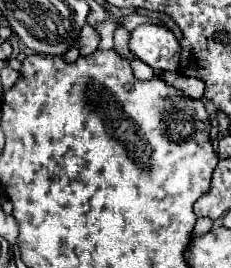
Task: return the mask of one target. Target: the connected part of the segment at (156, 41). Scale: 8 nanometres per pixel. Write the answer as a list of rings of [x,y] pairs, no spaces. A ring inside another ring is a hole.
[[[142,24],[130,34],[130,52],[156,72],[176,72],[180,62],[180,44],[162,24]]]

